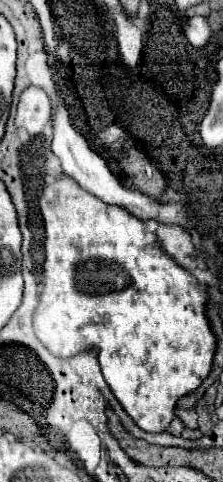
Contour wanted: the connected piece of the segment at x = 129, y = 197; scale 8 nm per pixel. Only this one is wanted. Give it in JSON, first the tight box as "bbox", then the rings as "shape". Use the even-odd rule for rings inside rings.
{"bbox":[52,103,194,229],"shape":[[[60,103],[58,111],[56,111],[56,117],[54,117],[54,139],[52,139],[52,151],[54,155],[62,161],[62,169],[66,175],[70,175],[82,189],[86,189],[88,193],[92,195],[98,195],[104,203],[112,203],[112,205],[118,205],[122,209],[126,209],[128,213],[136,215],[138,219],[156,219],[156,221],[162,221],[162,223],[178,223],[186,229],[194,227],[194,221],[190,219],[190,215],[186,213],[186,217],[178,217],[178,211],[180,211],[180,205],[178,203],[166,203],[166,205],[160,205],[158,201],[152,201],[150,197],[146,197],[144,193],[140,191],[130,191],[126,187],[122,187],[122,183],[110,173],[106,161],[94,153],[86,141],[86,137],[82,133],[78,133],[72,125],[70,125],[70,117],[68,117],[68,111],[64,107],[64,103]]]}

